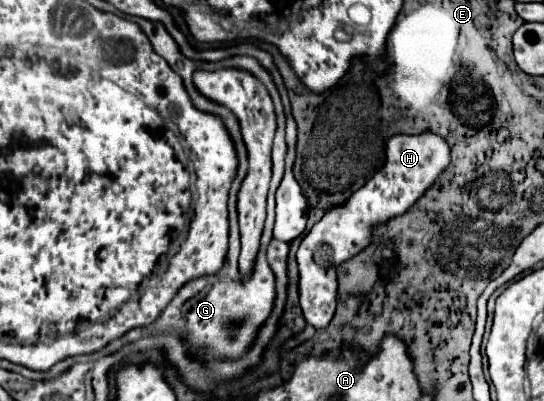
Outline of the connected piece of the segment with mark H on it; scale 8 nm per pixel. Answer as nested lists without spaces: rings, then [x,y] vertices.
[[[420,134],[420,136],[392,136],[386,144],[386,164],[358,190],[350,196],[350,200],[338,208],[332,208],[322,216],[318,224],[304,236],[300,248],[296,252],[298,262],[298,292],[300,292],[300,308],[304,312],[306,322],[314,328],[326,328],[336,310],[336,266],[350,256],[356,256],[370,244],[372,230],[376,224],[382,224],[402,212],[406,212],[430,184],[446,170],[450,164],[448,144],[444,138],[436,134]]]

